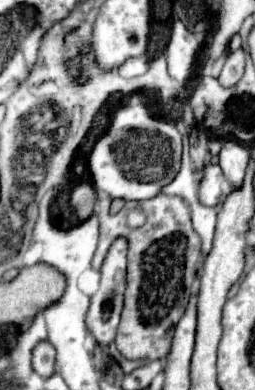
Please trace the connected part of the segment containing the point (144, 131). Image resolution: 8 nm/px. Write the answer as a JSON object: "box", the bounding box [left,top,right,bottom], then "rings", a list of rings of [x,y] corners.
{"box":[88,95,182,201],"rings":[[[132,95],[128,105],[122,105],[114,111],[110,127],[92,147],[90,157],[88,157],[88,167],[90,167],[94,189],[106,191],[110,197],[120,197],[124,201],[152,199],[154,195],[160,193],[160,189],[164,185],[168,185],[176,177],[176,173],[180,169],[180,155],[182,155],[182,137],[180,137],[176,125],[170,119],[156,117],[150,111],[150,107],[142,103],[140,95]]]}

